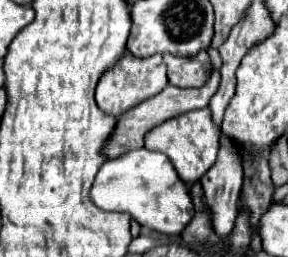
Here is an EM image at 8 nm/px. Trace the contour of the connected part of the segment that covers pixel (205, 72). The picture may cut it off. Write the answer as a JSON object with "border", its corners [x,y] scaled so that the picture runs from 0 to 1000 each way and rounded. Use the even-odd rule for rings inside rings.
{"border":[[[698,195],[691,210],[656,218],[656,226],[573,210],[566,233],[573,233],[573,257],[580,257],[587,327],[622,335],[622,342],[691,342],[691,335],[705,335],[726,304],[733,272],[740,272],[719,195]]]}

